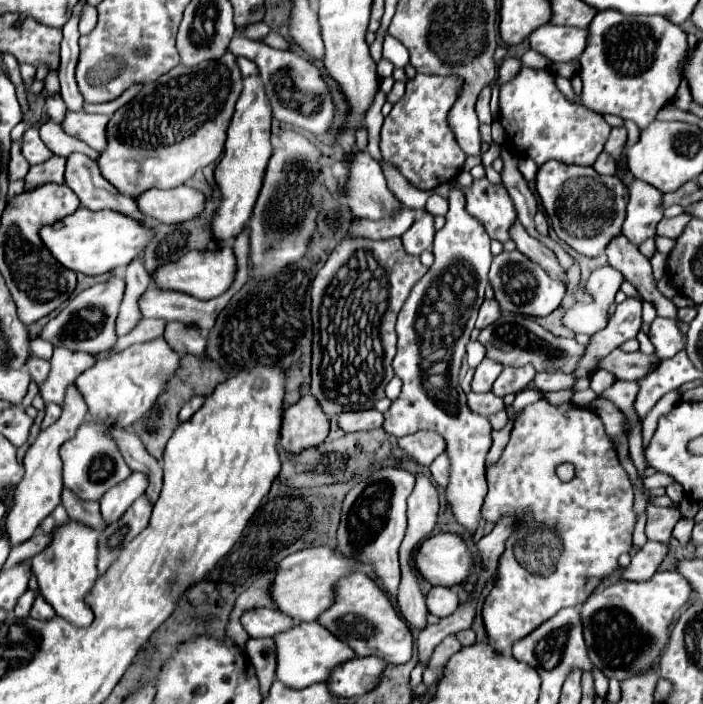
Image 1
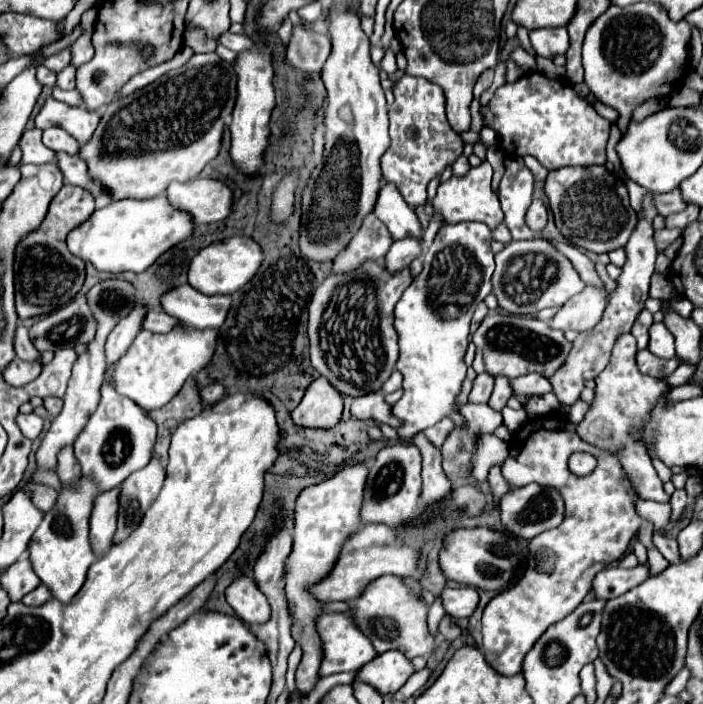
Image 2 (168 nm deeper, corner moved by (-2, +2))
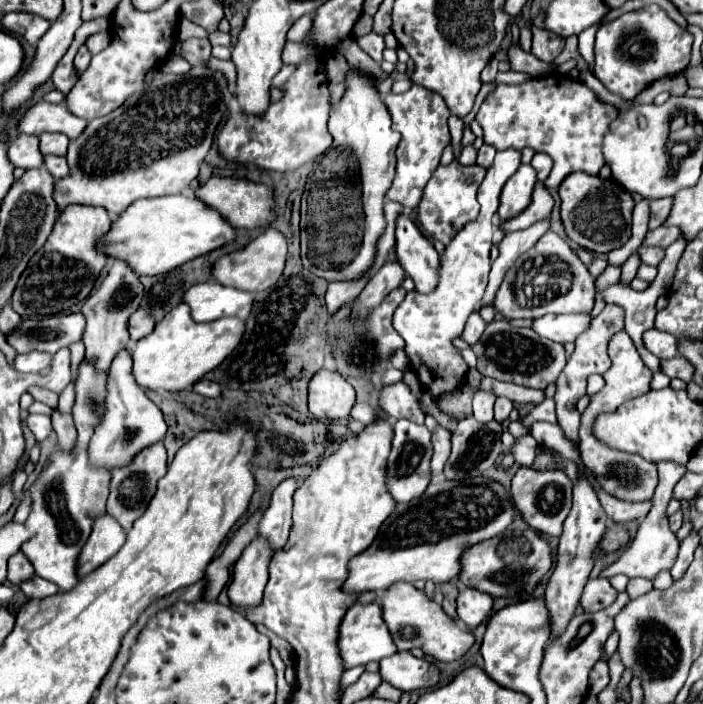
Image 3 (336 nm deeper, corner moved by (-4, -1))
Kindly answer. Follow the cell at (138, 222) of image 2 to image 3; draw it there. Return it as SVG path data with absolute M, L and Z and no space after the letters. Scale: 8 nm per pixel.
M162 196L144 198L130 204L130 208L114 222L114 228L100 240L100 248L110 258L128 260L136 274L156 276L166 274L198 256L204 256L224 244L236 240L236 228L212 206L196 196Z

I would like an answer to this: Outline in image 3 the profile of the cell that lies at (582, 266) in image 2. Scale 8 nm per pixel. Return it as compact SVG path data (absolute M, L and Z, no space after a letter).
M680 236L674 244L670 244L670 246L666 248L666 256L664 256L664 260L660 262L660 272L658 272L658 276L654 278L654 282L652 282L644 292L636 292L636 290L632 290L630 286L622 286L622 284L616 284L616 286L604 290L604 300L606 300L606 302L620 304L620 306L628 312L626 332L628 332L628 336L634 340L634 344L636 344L636 348L638 348L638 352L640 352L640 356L642 356L642 360L644 360L644 364L646 364L652 372L660 372L660 358L652 356L652 354L644 348L644 344L642 344L642 334L644 334L646 330L654 328L654 316L656 316L656 308L654 308L654 306L656 306L656 300L658 300L658 296L668 294L670 284L672 284L672 278L674 278L674 272L676 272L676 266L678 266L678 260L680 260L684 248L686 248L686 240L684 240L682 236Z

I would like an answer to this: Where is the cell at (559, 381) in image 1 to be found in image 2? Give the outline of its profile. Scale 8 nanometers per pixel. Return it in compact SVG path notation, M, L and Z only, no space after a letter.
M528 373L524 377L512 379L512 389L516 395L540 395L552 391L552 383L540 373Z

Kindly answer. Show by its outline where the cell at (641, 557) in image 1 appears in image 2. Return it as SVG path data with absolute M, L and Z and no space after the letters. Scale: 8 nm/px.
M638 563L634 569L622 569L622 567L606 567L602 573L598 573L594 577L592 589L596 591L598 599L612 599L618 597L626 591L630 591L632 587L640 585L642 581L646 581L650 577L650 569L648 563Z

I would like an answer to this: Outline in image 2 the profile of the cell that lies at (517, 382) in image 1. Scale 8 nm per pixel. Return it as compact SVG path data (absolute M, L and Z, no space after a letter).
M496 377L496 381L494 381L494 391L492 391L492 397L490 397L490 401L488 401L488 405L492 407L492 409L504 409L506 407L506 401L510 399L514 395L514 391L512 391L512 385L510 385L510 379L506 379L506 377Z

